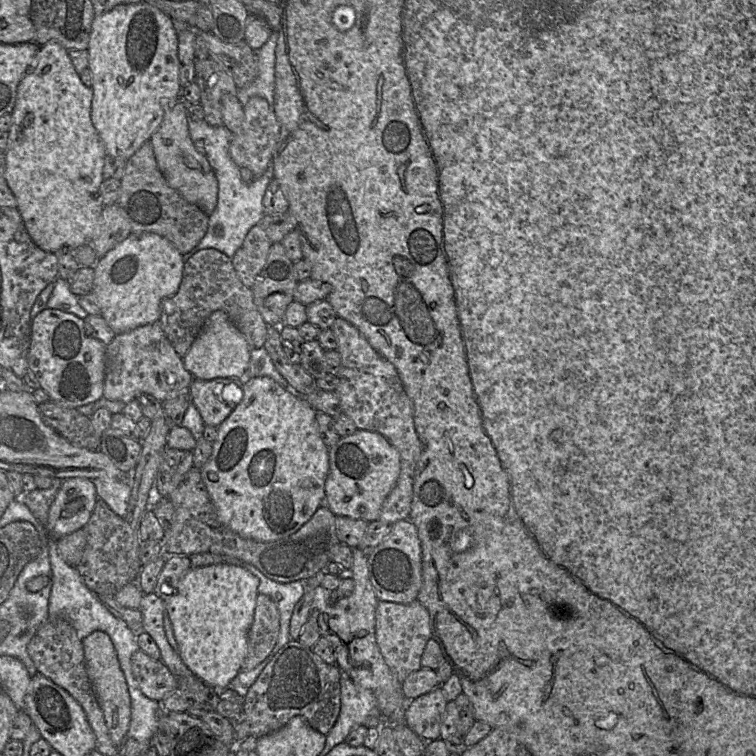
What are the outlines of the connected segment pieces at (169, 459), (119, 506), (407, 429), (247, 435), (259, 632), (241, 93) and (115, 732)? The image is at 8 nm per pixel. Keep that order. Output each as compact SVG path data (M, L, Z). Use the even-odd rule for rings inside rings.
M165 447L156 476L156 490L159 495L168 497L183 481L193 467L193 451Z
M110 477L91 479L96 487L97 497L105 501L109 508L122 518L128 511L132 487L128 482Z
M336 317L330 329L336 338L336 350L341 356L339 383L334 392L340 399L342 413L350 418L359 430L383 435L398 450L401 457L399 478L383 502L379 517L379 520L393 525L397 521L409 519L414 477L422 453L422 443L414 424L413 405L395 367L381 356L354 326Z
M268 376L254 377L243 384L243 398L231 414L218 426L212 454L201 469L202 479L214 505L218 520L237 534L260 542L273 542L287 538L311 519L316 510L325 505L325 484L329 474L329 448L323 442L316 412L300 395L283 388Z
M259 593L241 671L250 671L263 662L277 644L279 633L280 613L277 605L269 596Z
M278 32L271 33L262 48L256 50L258 73L255 80L247 87L237 88L236 96L245 106L252 96L260 96L267 100L271 108L275 104L275 50L278 42Z
M96 630L82 640L85 667L99 705L103 711L105 723L112 742L119 747L127 735L131 719L131 699L127 682L109 635Z

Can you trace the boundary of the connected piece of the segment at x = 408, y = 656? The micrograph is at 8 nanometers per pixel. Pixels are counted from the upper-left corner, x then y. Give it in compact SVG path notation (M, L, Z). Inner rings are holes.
M417 599L409 604L378 602L376 609L377 644L386 664L400 683L403 683L409 674L422 668L421 658L430 638L432 638L432 631L429 611Z

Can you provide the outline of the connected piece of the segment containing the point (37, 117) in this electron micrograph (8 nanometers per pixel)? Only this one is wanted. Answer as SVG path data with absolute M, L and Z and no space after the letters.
M48 42L41 46L35 61L35 69L32 73L28 73L18 85L16 103L11 113L12 125L9 130L8 145L4 152L6 158L5 178L16 198L17 209L23 219L29 236L33 242L44 251L57 253L61 249L75 249L86 243L92 244L92 240L95 237L100 224L100 217L104 208L101 201L100 186L103 182L102 172L105 163L106 150L104 143L91 120L92 98L92 88L83 84L80 75L76 72L71 62L68 50L57 42Z

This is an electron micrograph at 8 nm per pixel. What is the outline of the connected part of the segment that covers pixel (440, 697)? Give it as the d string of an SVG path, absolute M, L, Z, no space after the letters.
M437 687L408 702L405 723L425 741L441 739L441 722L447 703L443 689Z

